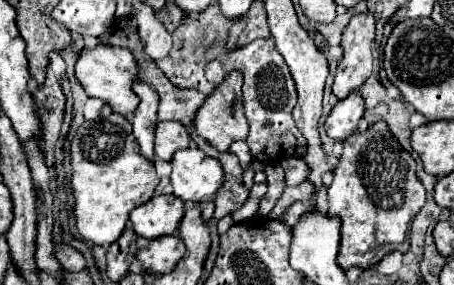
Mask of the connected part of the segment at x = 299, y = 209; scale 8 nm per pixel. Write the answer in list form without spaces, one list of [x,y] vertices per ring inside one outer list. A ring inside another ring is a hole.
[[[295,202],[288,208],[285,215],[281,216],[281,220],[288,224],[289,226],[294,227],[299,221],[299,218],[308,211],[308,207],[302,202]]]

